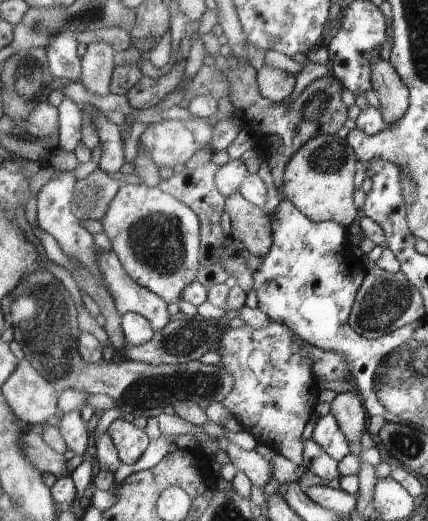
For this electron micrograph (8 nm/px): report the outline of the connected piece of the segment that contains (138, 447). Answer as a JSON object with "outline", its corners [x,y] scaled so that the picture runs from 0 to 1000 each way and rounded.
{"outline":[[[287,804],[259,810],[248,829],[262,841],[287,893],[304,893],[325,883],[348,852],[348,841],[334,823]]]}

